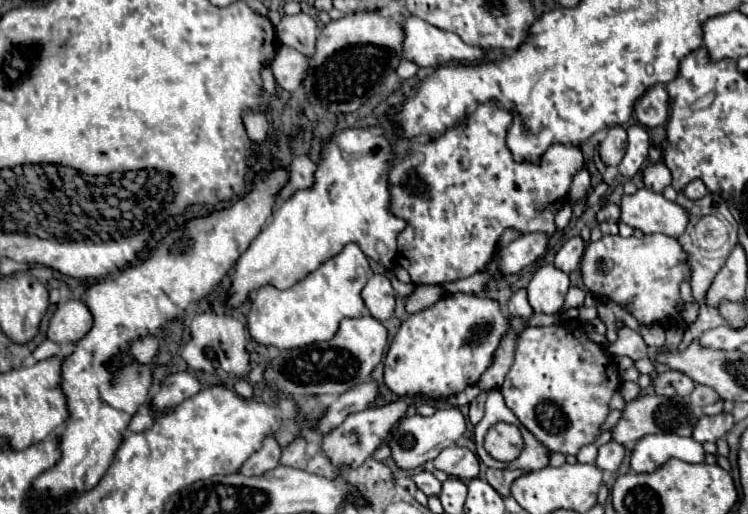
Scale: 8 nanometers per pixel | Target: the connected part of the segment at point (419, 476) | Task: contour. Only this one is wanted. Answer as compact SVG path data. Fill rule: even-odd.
M416 472L414 476L412 476L412 480L416 482L416 486L426 494L426 496L430 496L430 494L438 494L440 492L440 488L442 488L442 484L436 480L436 476L432 474L432 472Z

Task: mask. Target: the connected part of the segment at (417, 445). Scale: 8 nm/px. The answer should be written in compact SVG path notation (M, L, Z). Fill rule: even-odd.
M438 408L432 416L406 416L404 420L398 422L398 428L394 430L392 438L390 438L390 448L392 448L392 458L394 462L404 468L404 470L412 470L418 468L422 464L426 464L428 460L434 460L436 454L442 448L452 446L452 442L456 442L458 438L462 438L462 434L466 432L466 418L458 408Z

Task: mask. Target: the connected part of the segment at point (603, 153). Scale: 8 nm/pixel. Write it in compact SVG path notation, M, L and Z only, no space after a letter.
M622 126L608 128L606 138L600 144L600 158L606 166L618 166L626 150L626 130Z

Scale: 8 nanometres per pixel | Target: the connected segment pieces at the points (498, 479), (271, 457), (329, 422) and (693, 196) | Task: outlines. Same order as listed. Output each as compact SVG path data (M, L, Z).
M488 468L486 470L486 480L494 490L498 490L506 498L506 496L510 496L510 484L520 474L524 474L524 472L522 470L492 470L492 468Z
M266 436L264 442L262 442L262 448L258 452L254 452L240 468L242 474L248 474L248 476L256 476L256 474L264 474L272 468L278 466L278 460L280 460L280 454L282 454L282 446L276 442L274 436Z
M368 380L348 392L344 392L342 396L338 396L324 412L324 416L318 420L318 426L316 430L320 430L322 434L328 434L332 432L336 426L340 426L344 422L344 418L348 414L354 414L354 412L360 412L364 410L370 402L374 402L378 396L378 386L376 382Z
M692 180L682 192L684 192L684 196L686 196L688 200L700 200L700 198L704 198L704 196L708 194L704 182L700 182L700 180Z

